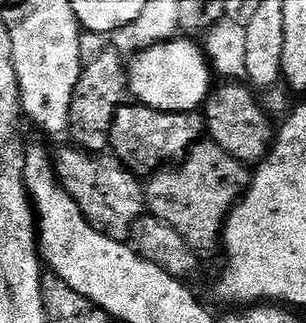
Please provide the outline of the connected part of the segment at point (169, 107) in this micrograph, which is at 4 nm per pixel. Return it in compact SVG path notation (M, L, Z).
M175 36L170 41L147 45L144 49L146 51L136 55L134 63L129 63L129 93L138 97L137 101L141 105L164 112L197 111L210 97L211 63L199 43L197 46L196 43L182 37Z

